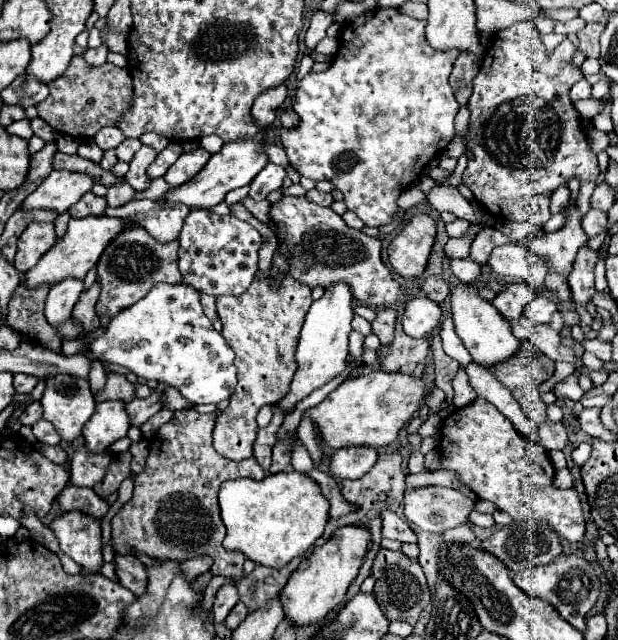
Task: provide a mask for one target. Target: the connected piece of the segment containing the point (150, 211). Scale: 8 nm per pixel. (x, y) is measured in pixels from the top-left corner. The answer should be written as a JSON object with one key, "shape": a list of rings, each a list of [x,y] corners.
{"shape":[[[129,201],[121,207],[107,207],[105,215],[111,217],[133,217],[137,223],[145,225],[147,233],[161,243],[175,241],[179,237],[181,225],[189,209],[185,205],[165,207],[161,201]]]}

